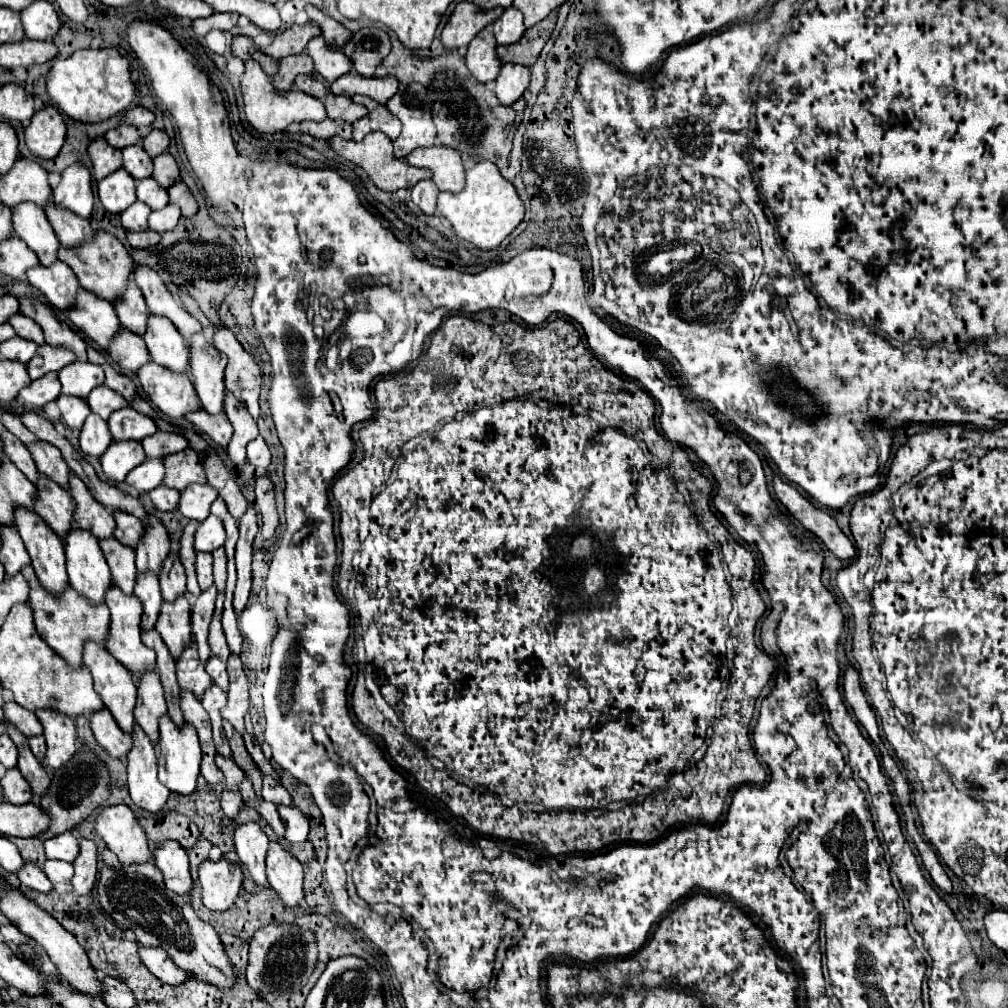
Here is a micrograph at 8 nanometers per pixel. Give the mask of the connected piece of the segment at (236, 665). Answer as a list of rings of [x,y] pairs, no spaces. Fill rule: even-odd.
[[[231,654],[227,660],[227,672],[229,672],[229,690],[227,690],[227,706],[221,710],[223,718],[233,724],[233,728],[243,734],[245,724],[243,716],[249,710],[249,682],[243,672],[241,660],[237,654]]]

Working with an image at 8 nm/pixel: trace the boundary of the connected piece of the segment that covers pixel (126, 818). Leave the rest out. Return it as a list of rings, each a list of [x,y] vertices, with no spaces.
[[[125,804],[107,806],[99,812],[97,834],[107,842],[109,850],[117,854],[121,864],[145,864],[153,860],[145,832]]]

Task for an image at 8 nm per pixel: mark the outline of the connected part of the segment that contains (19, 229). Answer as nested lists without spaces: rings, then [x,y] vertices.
[[[17,204],[17,208],[13,208],[13,230],[39,256],[43,266],[57,260],[59,240],[43,208],[37,208],[37,204]]]

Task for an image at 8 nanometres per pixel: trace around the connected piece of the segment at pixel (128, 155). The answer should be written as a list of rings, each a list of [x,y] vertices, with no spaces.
[[[137,144],[137,146],[129,146],[123,150],[123,168],[135,178],[135,180],[143,180],[149,178],[153,172],[153,160],[151,156]]]

